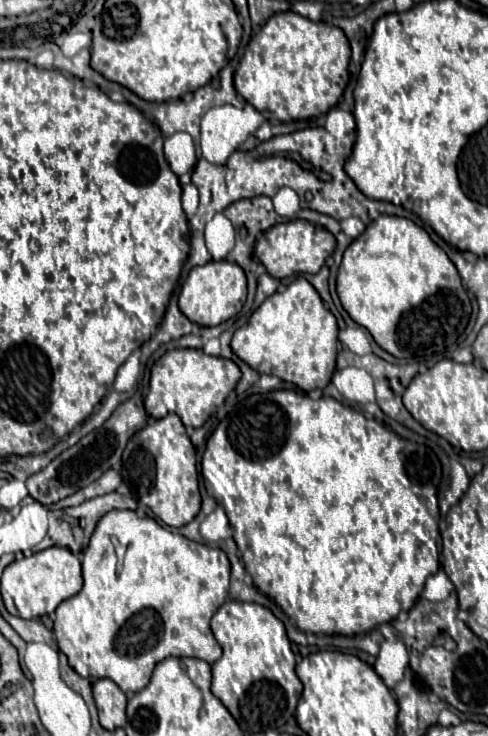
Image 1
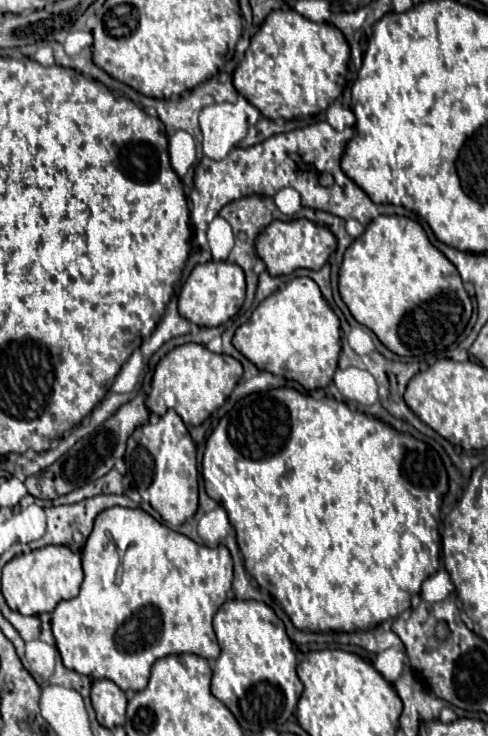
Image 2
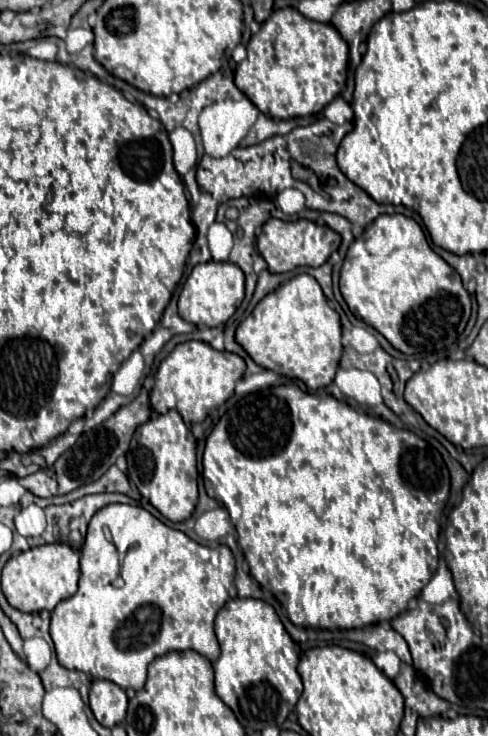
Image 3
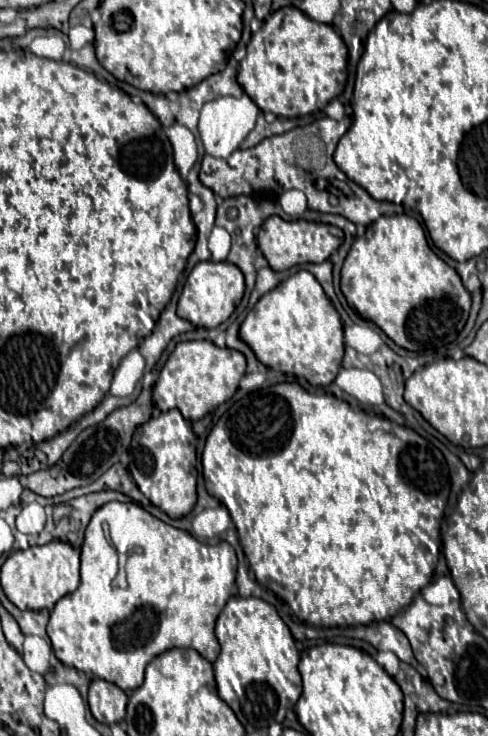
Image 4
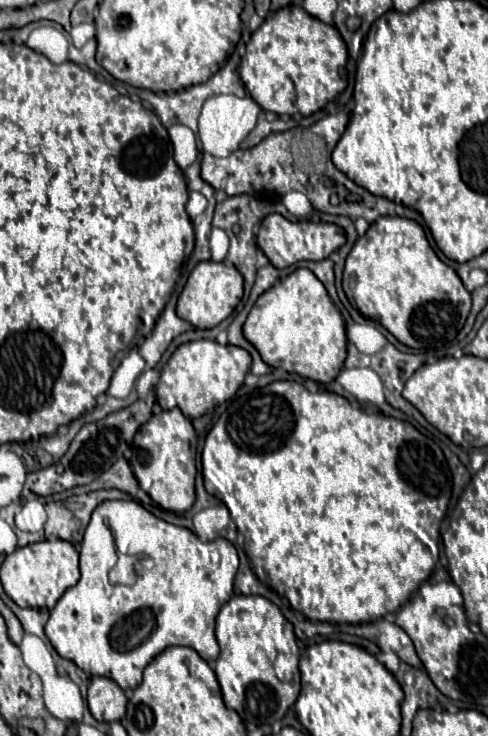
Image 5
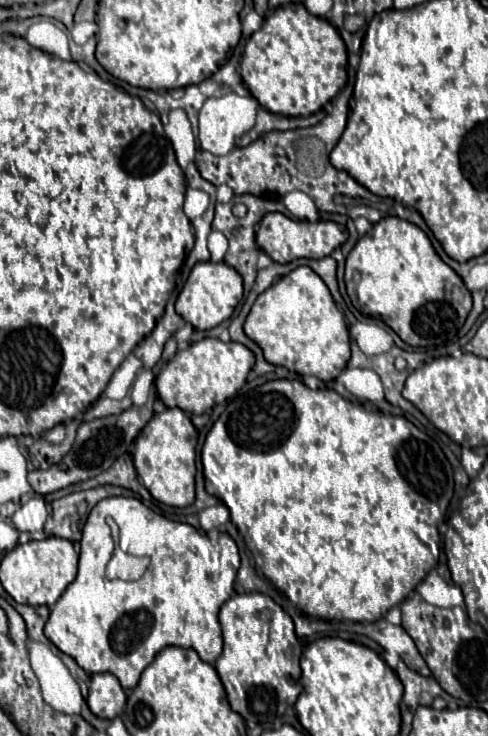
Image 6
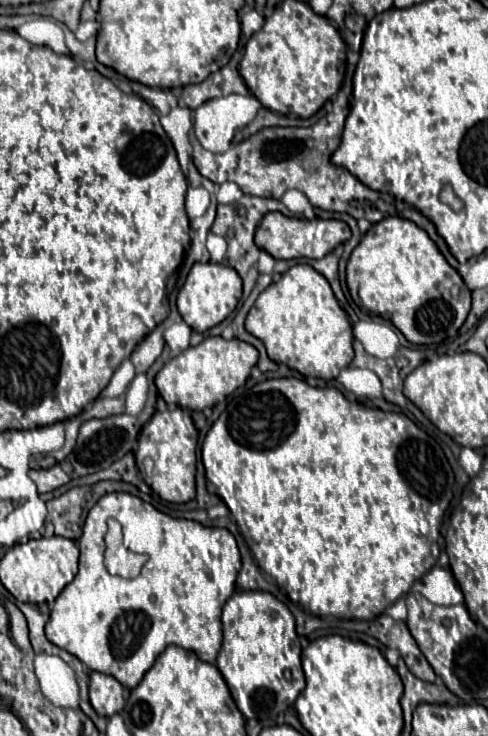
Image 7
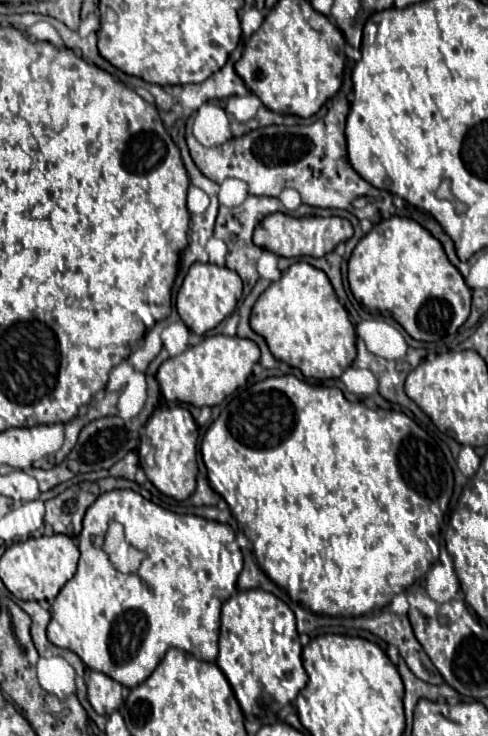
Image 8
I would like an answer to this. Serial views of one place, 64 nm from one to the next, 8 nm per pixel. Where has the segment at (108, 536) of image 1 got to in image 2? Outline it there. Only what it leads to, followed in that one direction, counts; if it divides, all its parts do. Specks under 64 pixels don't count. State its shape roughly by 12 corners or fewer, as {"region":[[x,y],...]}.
{"region":[[100,512],[52,634],[66,668],[144,690],[220,656],[226,546]]}

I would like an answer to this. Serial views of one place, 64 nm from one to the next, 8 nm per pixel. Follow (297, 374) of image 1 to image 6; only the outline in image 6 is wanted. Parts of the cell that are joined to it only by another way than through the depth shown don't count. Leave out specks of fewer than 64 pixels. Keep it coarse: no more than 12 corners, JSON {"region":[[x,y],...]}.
{"region":[[294,268],[244,332],[270,364],[334,380],[350,334],[324,280]]}

